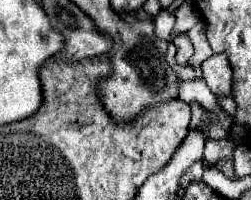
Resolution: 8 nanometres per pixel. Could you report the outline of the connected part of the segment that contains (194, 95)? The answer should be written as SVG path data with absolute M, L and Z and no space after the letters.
M197 77L195 81L179 81L179 85L181 85L181 89L179 89L181 101L199 103L203 109L209 109L209 111L219 109L215 95L211 93L211 89L207 87L207 83L201 77Z

